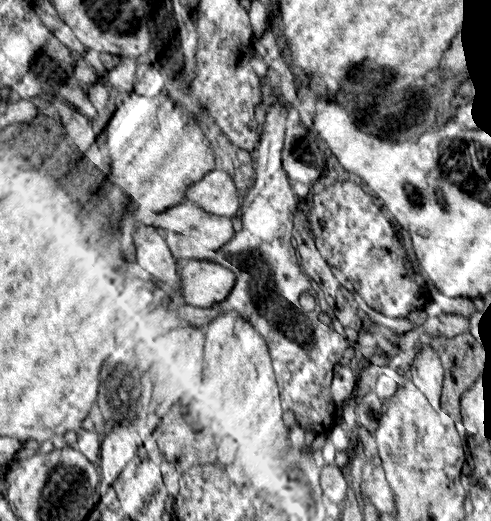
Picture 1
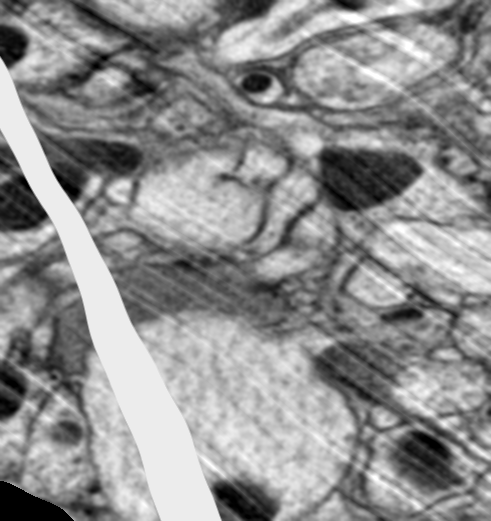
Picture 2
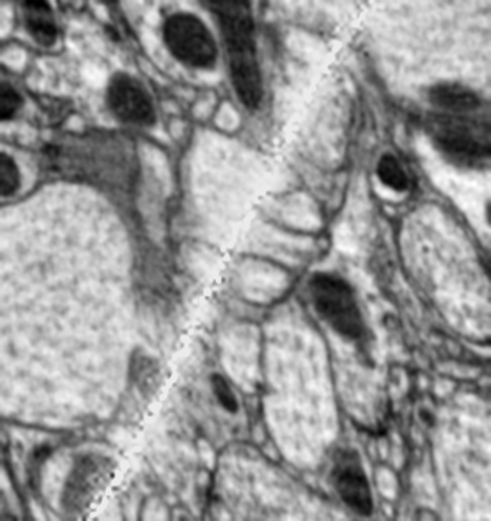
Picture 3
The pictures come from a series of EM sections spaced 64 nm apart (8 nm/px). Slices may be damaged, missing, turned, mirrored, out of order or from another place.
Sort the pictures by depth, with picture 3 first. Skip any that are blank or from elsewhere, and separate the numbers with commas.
3, 1, 2

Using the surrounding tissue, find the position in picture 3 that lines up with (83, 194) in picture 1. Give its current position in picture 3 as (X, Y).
(137, 207)

